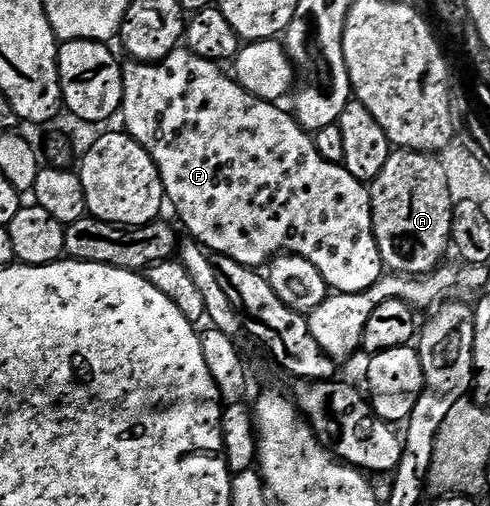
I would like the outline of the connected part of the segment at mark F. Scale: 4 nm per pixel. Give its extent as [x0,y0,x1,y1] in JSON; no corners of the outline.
[119,48,383,293]

